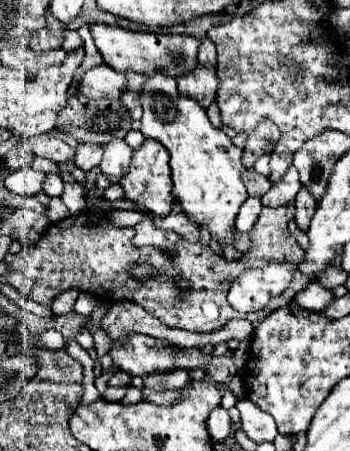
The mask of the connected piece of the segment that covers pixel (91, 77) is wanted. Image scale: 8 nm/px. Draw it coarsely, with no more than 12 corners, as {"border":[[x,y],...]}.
{"border":[[109,65],[83,73],[77,93],[117,99],[127,79]]}

